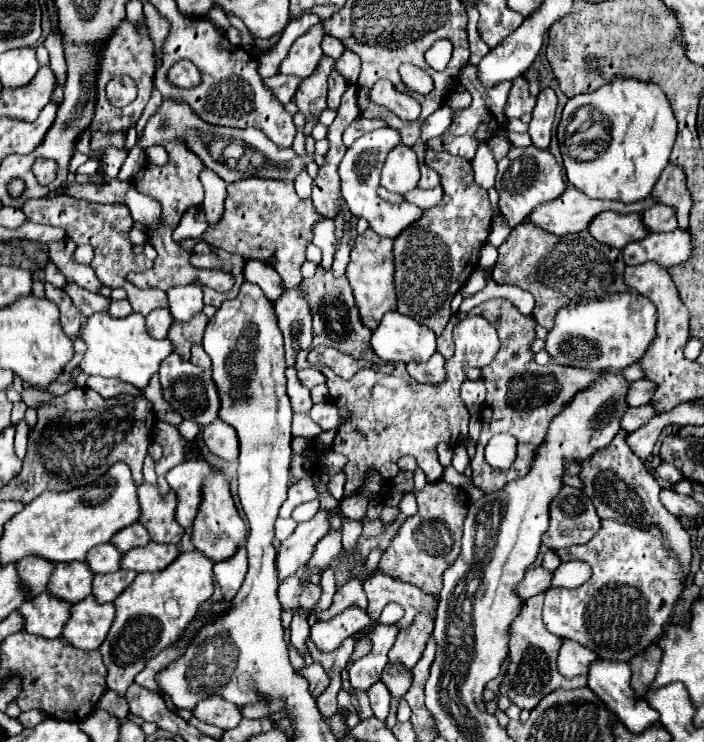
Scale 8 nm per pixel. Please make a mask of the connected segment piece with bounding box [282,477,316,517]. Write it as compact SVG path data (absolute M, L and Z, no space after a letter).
M310 477L306 479L300 479L298 483L294 483L290 489L288 489L288 499L286 503L282 505L282 517L290 517L292 509L306 503L306 501L312 501L316 499L316 491L314 491L314 483Z

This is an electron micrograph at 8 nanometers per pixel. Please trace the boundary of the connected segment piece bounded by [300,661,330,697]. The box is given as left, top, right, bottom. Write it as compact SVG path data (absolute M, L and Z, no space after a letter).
M314 661L314 663L312 663L312 665L308 665L308 667L304 667L300 673L308 679L312 697L318 697L318 695L328 687L328 683L330 683L330 679L328 679L328 675L326 675L324 667L322 667L318 661Z

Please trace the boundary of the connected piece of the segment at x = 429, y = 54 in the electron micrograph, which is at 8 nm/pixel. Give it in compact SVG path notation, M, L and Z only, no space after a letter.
M448 39L444 41L436 41L428 51L426 51L426 63L434 69L434 71L444 71L448 61L452 57L452 43Z

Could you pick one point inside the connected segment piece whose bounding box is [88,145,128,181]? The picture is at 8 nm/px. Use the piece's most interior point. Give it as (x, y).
(110, 159)

